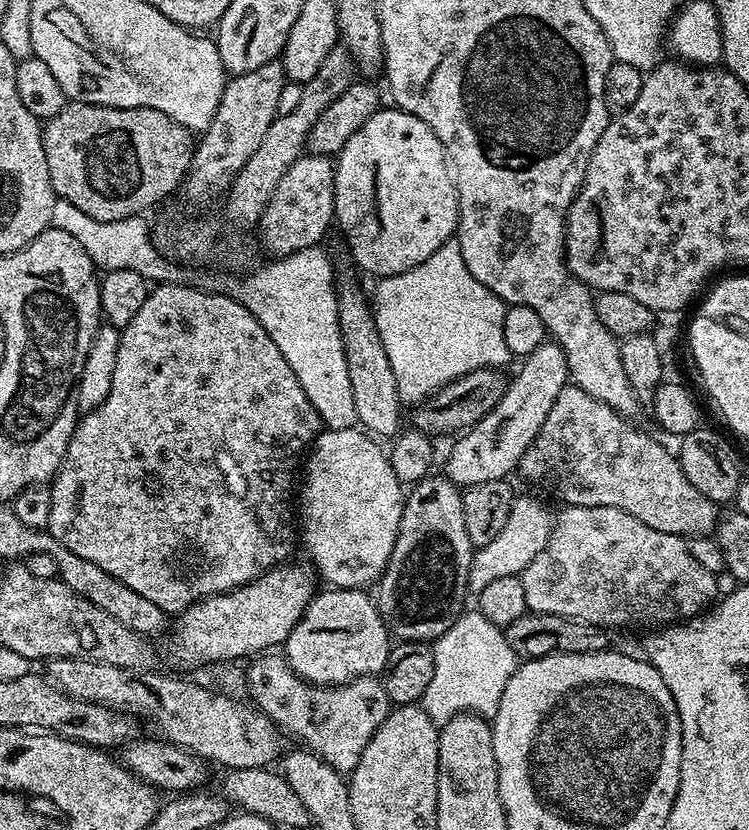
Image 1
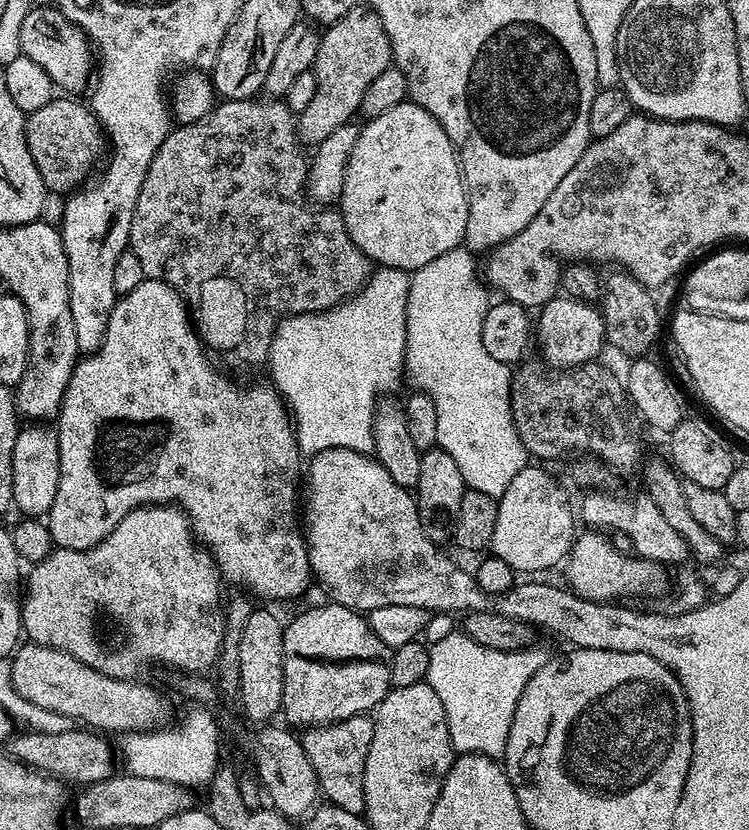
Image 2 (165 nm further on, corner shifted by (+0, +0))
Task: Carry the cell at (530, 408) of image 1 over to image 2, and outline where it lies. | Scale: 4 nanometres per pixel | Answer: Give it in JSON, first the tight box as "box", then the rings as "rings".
{"box":[534,294,606,370],"rings":[[[557,294],[539,309],[534,320],[534,336],[537,341],[540,339],[543,363],[552,370],[567,370],[580,364],[593,363],[599,357],[596,355],[606,348],[601,309],[587,300],[573,300],[571,296],[563,294]]]}

